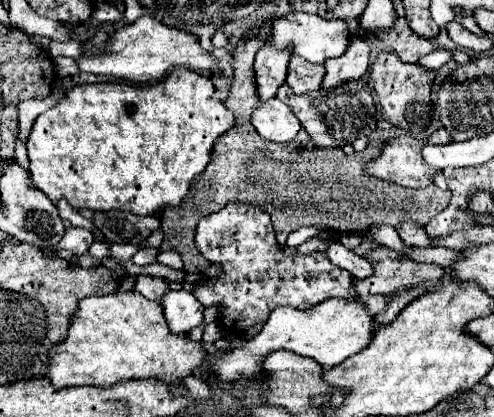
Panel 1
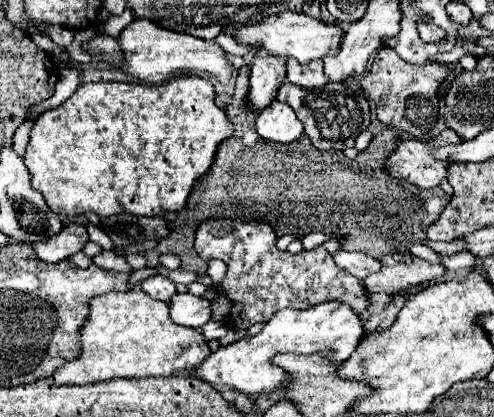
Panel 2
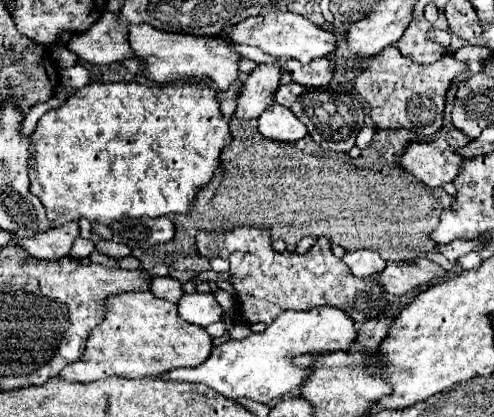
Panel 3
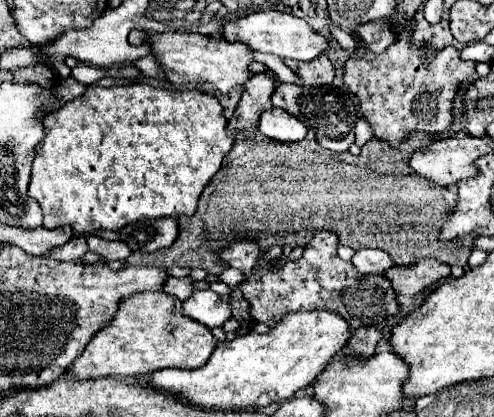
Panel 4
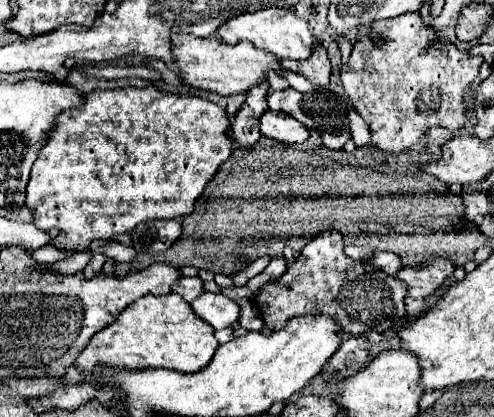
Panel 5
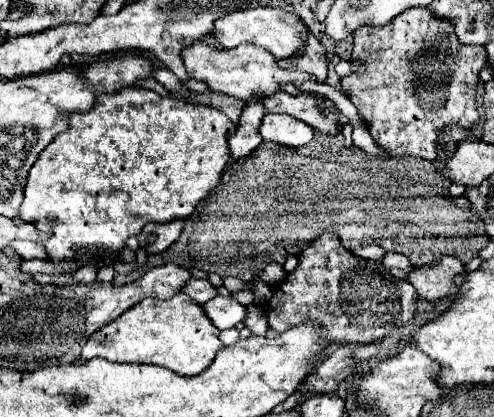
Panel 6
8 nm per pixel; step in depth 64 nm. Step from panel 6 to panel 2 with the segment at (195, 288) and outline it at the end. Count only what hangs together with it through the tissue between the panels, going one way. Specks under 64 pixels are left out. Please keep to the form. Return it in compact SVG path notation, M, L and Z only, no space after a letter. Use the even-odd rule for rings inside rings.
M160 274L150 276L146 280L140 282L140 288L150 296L150 298L158 298L162 302L168 302L172 298L172 294L176 294L176 284Z

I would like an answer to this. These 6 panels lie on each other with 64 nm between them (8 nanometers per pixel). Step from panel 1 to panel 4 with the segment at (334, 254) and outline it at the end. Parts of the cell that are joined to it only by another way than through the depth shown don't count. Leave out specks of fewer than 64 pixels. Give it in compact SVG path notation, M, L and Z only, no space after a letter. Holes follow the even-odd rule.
M364 248L364 250L358 250L352 260L350 260L356 270L360 274L384 274L392 264L394 260L382 252L382 250L370 250L370 248Z

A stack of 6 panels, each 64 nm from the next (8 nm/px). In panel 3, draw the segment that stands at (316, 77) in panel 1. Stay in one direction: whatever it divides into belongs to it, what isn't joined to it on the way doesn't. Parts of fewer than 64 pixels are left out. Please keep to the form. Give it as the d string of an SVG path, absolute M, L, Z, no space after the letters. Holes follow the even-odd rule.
M316 58L310 64L301 64L297 60L288 59L285 64L285 70L292 76L292 80L296 84L310 86L310 88L326 86L334 76L328 58Z

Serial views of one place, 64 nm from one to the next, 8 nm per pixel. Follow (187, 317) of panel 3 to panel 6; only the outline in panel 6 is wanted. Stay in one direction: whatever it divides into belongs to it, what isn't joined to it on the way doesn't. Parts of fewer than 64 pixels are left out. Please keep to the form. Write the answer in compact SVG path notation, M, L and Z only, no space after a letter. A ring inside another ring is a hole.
M214 296L212 300L200 304L204 308L204 314L212 320L212 324L218 330L226 330L226 328L234 328L236 324L240 324L246 316L246 308L236 302L230 296Z

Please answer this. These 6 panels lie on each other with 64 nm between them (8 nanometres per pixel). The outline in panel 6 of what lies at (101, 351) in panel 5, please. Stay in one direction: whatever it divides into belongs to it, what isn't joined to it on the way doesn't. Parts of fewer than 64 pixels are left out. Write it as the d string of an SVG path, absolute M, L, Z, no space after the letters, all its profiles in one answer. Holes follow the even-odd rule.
M176 294L168 300L144 298L108 326L94 332L80 356L80 362L88 362L94 356L120 364L156 364L182 376L194 376L204 372L216 352L222 348L218 338L220 330L204 316L200 304L192 302L186 294Z

